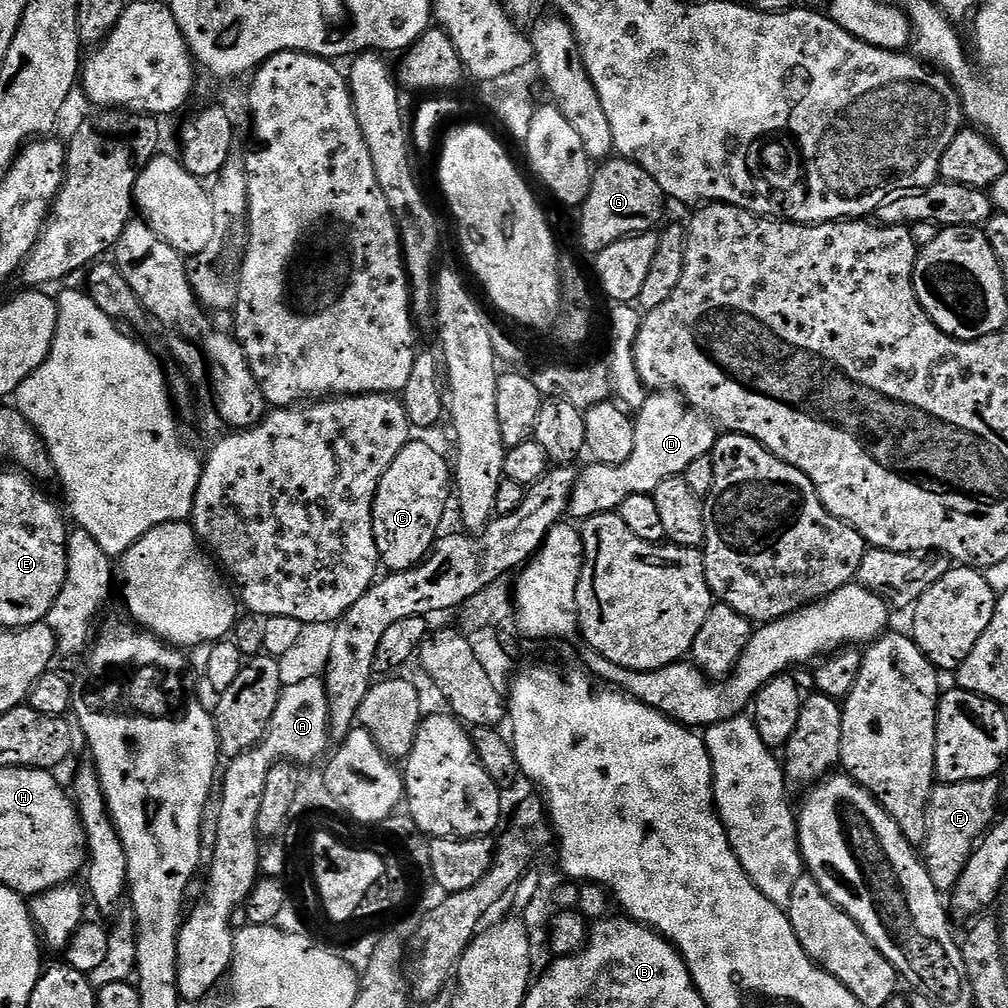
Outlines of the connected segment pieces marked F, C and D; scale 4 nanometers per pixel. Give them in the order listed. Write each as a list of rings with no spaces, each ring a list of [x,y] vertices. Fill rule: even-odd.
[[[996,778],[967,780],[961,784],[937,783],[933,787],[932,799],[928,806],[928,837],[924,839],[922,845],[922,859],[930,874],[930,882],[934,882],[937,886],[951,886],[956,883],[956,877],[962,874],[962,870],[972,854],[972,849],[976,847],[978,841],[997,819],[996,807],[1000,804],[1000,784],[998,781],[999,779]]]
[[[409,439],[408,444],[390,462],[390,470],[382,474],[382,482],[376,491],[372,507],[372,525],[374,526],[374,542],[378,546],[380,563],[388,572],[401,572],[419,564],[432,550],[441,535],[440,523],[444,520],[444,511],[448,508],[448,492],[450,496],[450,464],[436,448],[431,448],[424,440]]]
[[[676,390],[653,391],[645,405],[635,413],[634,423],[636,425],[634,454],[630,454],[630,458],[626,458],[626,462],[621,464],[589,463],[589,468],[577,475],[572,494],[568,497],[567,515],[569,517],[577,516],[577,521],[583,522],[603,512],[616,512],[622,506],[622,502],[626,502],[626,498],[634,494],[655,493],[656,487],[664,480],[669,480],[672,476],[683,476],[686,466],[690,466],[694,458],[709,455],[718,439],[717,425],[704,413],[690,407],[687,400]]]

